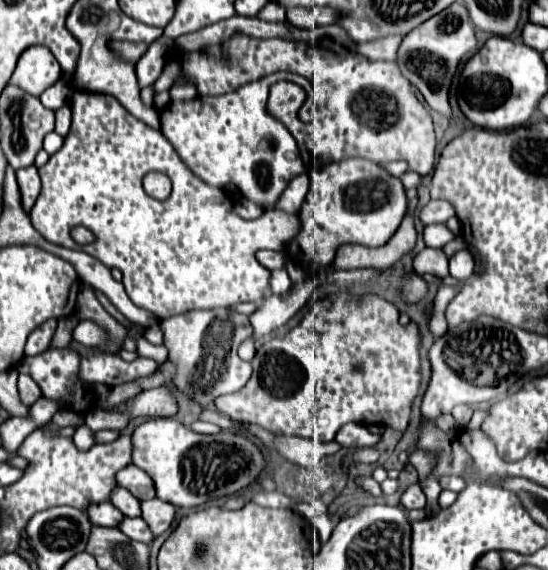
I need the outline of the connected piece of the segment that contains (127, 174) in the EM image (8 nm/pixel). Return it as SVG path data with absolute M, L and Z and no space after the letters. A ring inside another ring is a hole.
M73 95L71 111L73 123L63 147L51 155L43 167L39 167L41 193L31 209L33 227L49 243L85 251L99 259L105 267L119 269L123 273L123 285L129 299L137 307L155 313L159 319L193 309L231 307L243 301L261 303L265 289L269 287L271 271L257 263L255 251L283 249L299 233L301 223L297 213L273 209L253 221L241 219L231 211L233 203L223 189L211 187L189 173L161 131L155 131L143 121L128 115L119 101L109 95ZM149 171L165 173L171 179L173 193L169 199L157 201L143 191L141 181ZM77 225L87 227L95 235L95 241L89 245L77 245L69 235Z

